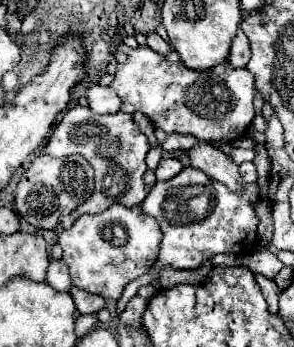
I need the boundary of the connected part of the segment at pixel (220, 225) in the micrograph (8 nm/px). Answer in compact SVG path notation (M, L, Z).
M184 168L178 176L166 182L156 182L142 202L142 212L152 216L160 224L160 230L164 234L160 242L160 252L152 268L144 276L128 284L128 288L124 288L121 298L116 303L116 316L124 312L130 298L136 296L138 288L152 284L152 280L156 280L156 276L164 268L200 268L200 264L208 262L212 256L220 252L240 254L250 242L254 244L258 226L254 204L258 200L258 184L246 184L244 194L236 194L196 168Z

